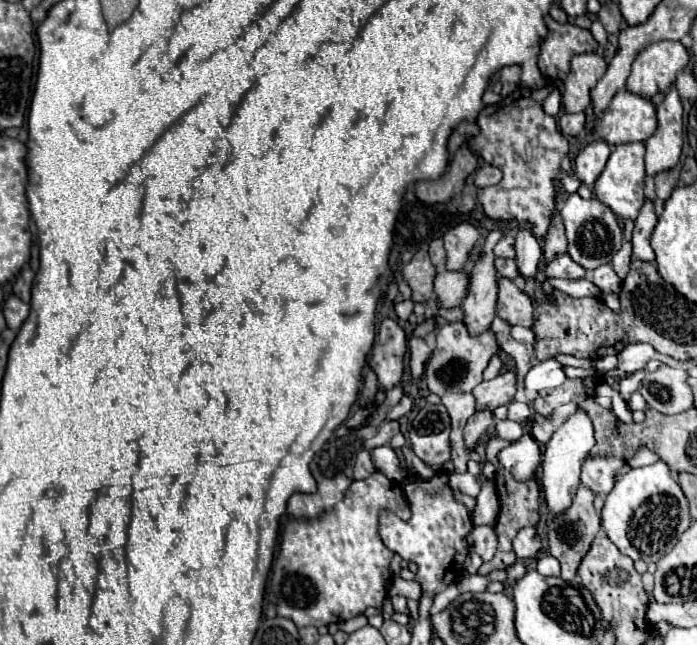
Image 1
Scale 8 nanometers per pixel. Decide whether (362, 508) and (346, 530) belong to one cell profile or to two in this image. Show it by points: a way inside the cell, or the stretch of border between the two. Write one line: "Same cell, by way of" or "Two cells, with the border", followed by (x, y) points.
Same cell, by way of (349, 518)

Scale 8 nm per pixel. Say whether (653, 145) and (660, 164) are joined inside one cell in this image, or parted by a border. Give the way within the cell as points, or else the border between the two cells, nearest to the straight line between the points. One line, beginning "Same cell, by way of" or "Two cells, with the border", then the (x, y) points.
Same cell, by way of (658, 155)

